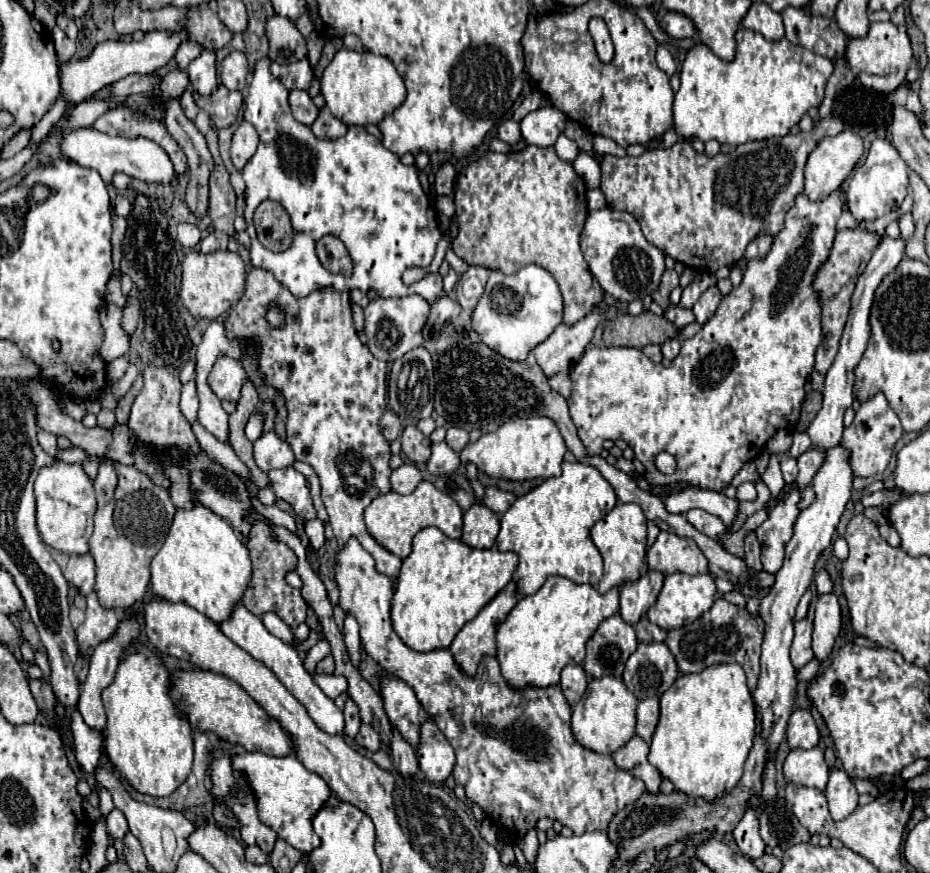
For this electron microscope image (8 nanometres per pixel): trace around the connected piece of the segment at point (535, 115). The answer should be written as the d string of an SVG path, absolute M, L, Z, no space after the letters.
M552 106L538 108L520 122L522 140L538 148L554 146L556 138L564 130L564 124L566 124L566 116L562 112L556 112L556 108Z

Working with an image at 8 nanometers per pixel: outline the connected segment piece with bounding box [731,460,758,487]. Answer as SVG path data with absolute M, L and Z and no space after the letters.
M748 460L748 462L742 466L742 470L734 476L731 485L738 487L742 482L754 482L754 480L756 480L756 476L758 476L756 466L754 466L754 462L752 462L752 460Z

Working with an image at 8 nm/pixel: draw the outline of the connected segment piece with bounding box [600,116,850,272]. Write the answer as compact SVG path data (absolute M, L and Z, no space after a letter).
M828 116L814 124L814 130L786 134L780 138L768 138L760 142L746 142L732 148L728 154L706 156L698 154L688 142L676 142L672 148L650 150L642 156L604 156L602 168L602 186L600 190L606 196L606 202L614 210L624 210L632 214L644 236L660 248L672 260L692 268L692 270L710 270L716 272L722 266L732 266L744 258L746 246L760 236L760 232L780 232L784 226L784 216L792 208L792 200L804 188L804 164L808 154L816 144L828 136L836 136L842 130L850 128L842 118Z

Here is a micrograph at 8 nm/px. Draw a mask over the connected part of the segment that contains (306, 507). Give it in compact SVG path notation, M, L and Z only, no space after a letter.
M288 466L282 470L270 470L268 476L270 476L270 486L274 494L286 500L304 522L316 518L316 510L314 510L312 496L310 496L310 486L304 474Z

